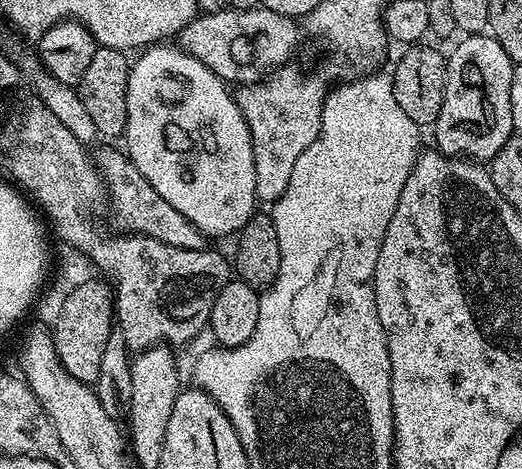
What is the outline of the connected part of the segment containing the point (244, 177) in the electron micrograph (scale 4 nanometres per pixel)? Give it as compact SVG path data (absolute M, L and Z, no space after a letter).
M153 45L142 50L138 54L141 56L135 59L132 64L129 72L129 84L127 85L127 125L123 136L124 150L127 152L130 161L139 169L139 173L143 173L145 180L155 189L155 193L159 193L159 197L163 197L163 201L167 201L175 210L183 213L183 217L187 217L187 221L191 221L206 237L213 237L213 235L236 236L240 232L241 226L255 214L256 207L253 206L258 206L259 203L257 182L255 181L253 138L249 132L249 127L245 124L245 118L241 116L241 111L237 107L237 100L231 94L230 88L214 71L207 69L207 65L203 65L203 61L199 61L181 50L180 46L165 46L169 45Z

